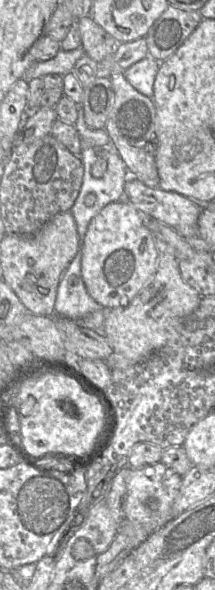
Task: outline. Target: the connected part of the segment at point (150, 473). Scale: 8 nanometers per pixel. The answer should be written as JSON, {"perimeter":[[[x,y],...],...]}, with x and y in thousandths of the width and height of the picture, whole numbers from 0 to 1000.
{"perimeter":[[[749,783],[656,793],[605,793],[577,881],[651,888],[702,907],[795,881],[800,854],[828,839],[847,807]]]}

